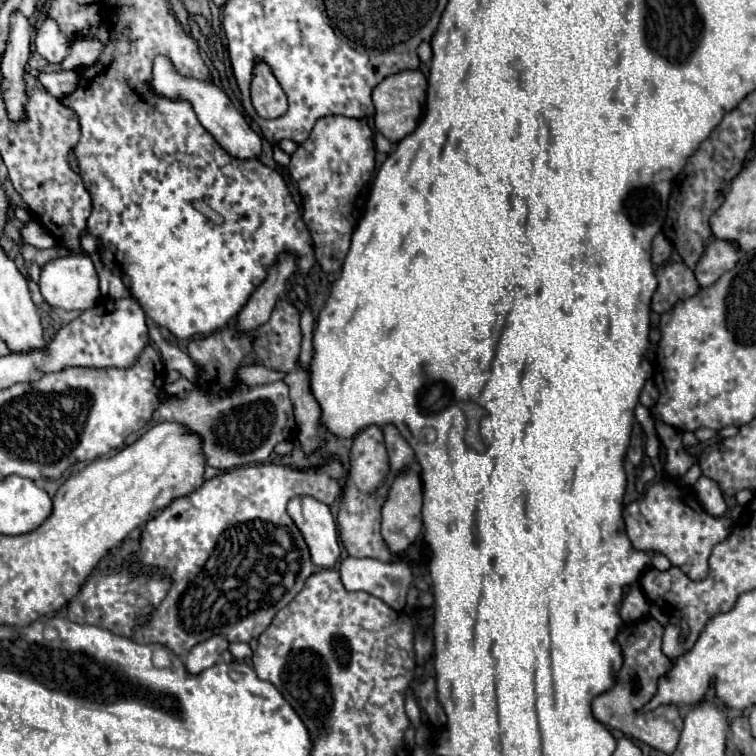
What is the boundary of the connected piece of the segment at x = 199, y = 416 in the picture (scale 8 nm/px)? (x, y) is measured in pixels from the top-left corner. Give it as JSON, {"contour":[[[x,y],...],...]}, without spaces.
{"contour":[[[272,382],[272,384],[264,384],[264,386],[238,386],[232,394],[218,394],[218,396],[210,396],[210,394],[202,394],[198,388],[184,400],[176,400],[176,402],[162,402],[160,408],[154,412],[154,422],[158,420],[170,420],[170,422],[182,422],[188,430],[196,432],[202,436],[204,440],[204,454],[206,454],[206,462],[214,468],[236,468],[236,466],[246,466],[246,464],[258,464],[258,462],[266,462],[266,458],[270,456],[272,448],[282,442],[282,440],[290,440],[296,434],[296,422],[294,422],[294,414],[292,414],[292,406],[290,406],[290,398],[288,398],[288,386],[284,382]]]}

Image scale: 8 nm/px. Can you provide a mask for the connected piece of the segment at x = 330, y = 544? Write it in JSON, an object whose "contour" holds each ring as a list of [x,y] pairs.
{"contour":[[[298,496],[290,500],[288,514],[304,534],[314,566],[334,568],[342,548],[330,508],[310,496]]]}

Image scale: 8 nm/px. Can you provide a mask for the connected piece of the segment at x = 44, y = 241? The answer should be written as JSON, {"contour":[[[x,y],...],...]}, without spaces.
{"contour":[[[24,222],[22,230],[20,230],[20,236],[22,236],[22,242],[24,244],[30,244],[30,246],[37,247],[39,249],[53,248],[56,246],[56,240],[38,224],[38,222]]]}

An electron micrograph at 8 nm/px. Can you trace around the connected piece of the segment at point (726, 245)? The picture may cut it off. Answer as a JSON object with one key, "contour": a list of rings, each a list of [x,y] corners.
{"contour":[[[712,240],[694,270],[700,286],[712,286],[724,272],[732,270],[740,254],[740,244],[734,240]]]}

